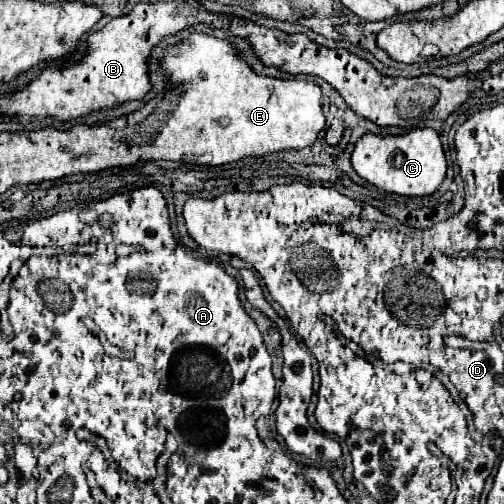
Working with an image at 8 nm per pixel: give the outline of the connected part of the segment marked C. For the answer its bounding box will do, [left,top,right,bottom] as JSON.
[351,128,447,196]

